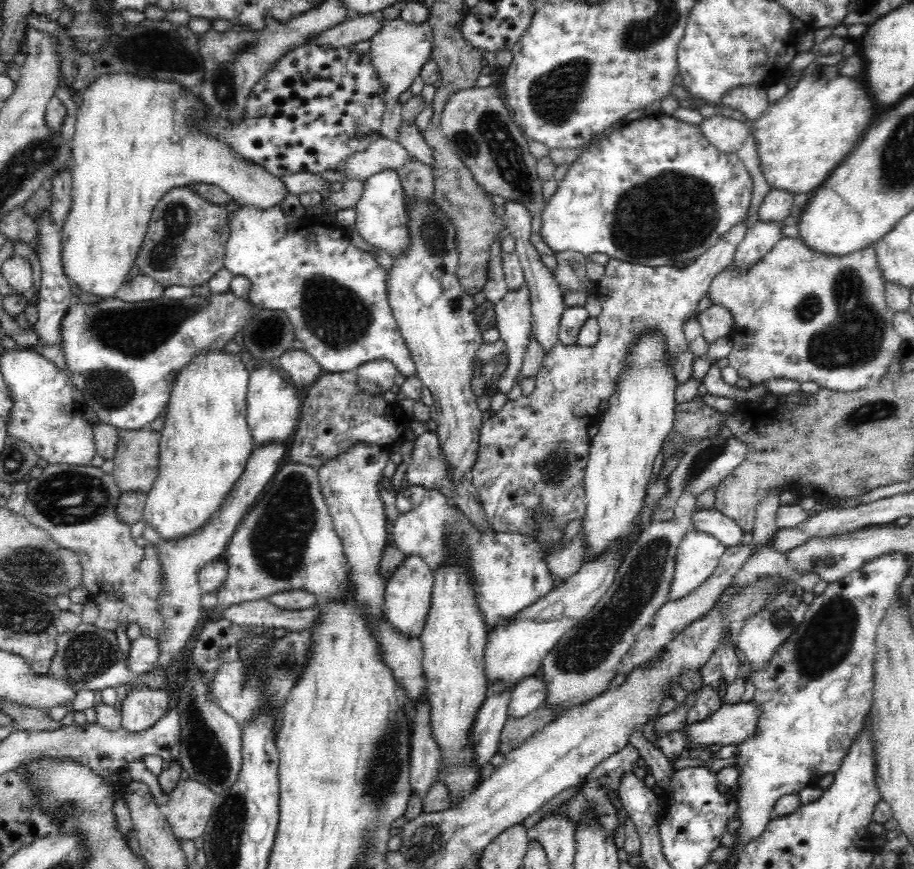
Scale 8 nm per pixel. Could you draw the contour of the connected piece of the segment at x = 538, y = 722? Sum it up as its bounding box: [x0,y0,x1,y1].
[497,707,552,758]

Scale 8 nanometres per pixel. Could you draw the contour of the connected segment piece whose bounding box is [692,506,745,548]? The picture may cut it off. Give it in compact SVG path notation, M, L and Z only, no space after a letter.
M715 506L710 510L695 512L692 518L693 530L704 532L717 538L724 546L742 544L744 532L738 524L719 512Z

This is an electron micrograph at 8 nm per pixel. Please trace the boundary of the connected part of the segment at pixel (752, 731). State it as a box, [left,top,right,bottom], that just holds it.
[684,702,761,748]

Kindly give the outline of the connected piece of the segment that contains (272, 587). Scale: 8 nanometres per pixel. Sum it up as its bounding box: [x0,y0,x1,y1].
[215,463,346,616]

